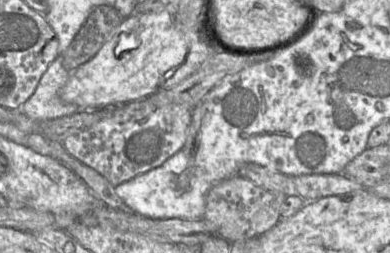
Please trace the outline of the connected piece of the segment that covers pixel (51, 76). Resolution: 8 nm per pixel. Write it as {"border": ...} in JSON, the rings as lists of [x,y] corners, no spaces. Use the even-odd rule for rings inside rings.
{"border":[[[62,56],[56,58],[41,77],[34,93],[20,107],[20,110],[32,120],[42,121],[69,116],[80,109],[78,106],[64,102],[59,91],[66,84],[70,72],[62,63]]]}

